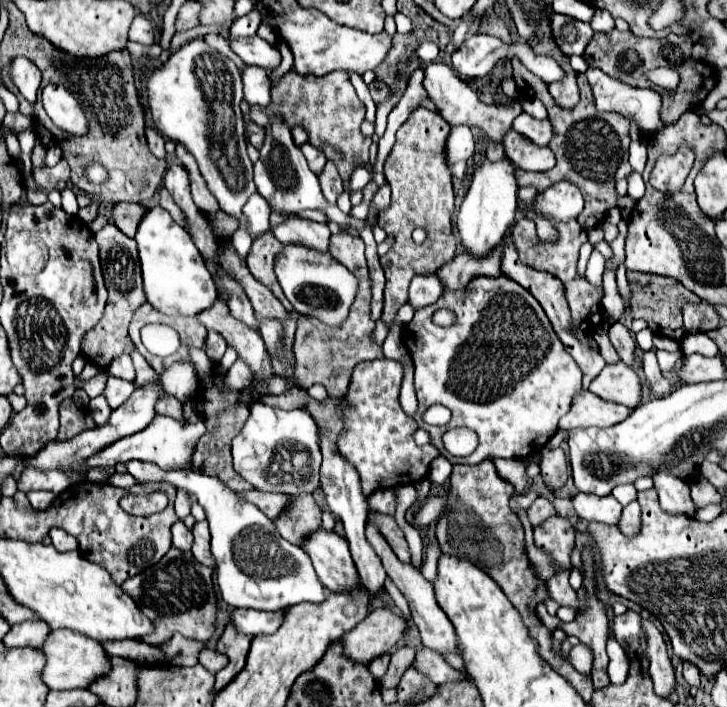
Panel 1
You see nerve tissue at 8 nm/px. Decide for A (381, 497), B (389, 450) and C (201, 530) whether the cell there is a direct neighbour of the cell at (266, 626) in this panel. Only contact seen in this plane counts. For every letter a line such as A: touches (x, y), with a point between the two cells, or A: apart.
A: apart
B: apart
C: apart

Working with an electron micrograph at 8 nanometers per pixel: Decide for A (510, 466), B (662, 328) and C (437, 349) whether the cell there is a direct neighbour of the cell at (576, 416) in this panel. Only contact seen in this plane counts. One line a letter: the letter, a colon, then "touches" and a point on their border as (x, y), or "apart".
A: apart
B: apart
C: touches (569, 408)

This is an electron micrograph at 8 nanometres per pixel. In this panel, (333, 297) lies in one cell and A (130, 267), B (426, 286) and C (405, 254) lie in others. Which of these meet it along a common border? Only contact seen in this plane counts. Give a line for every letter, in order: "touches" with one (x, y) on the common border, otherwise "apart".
A: apart
B: apart
C: apart

